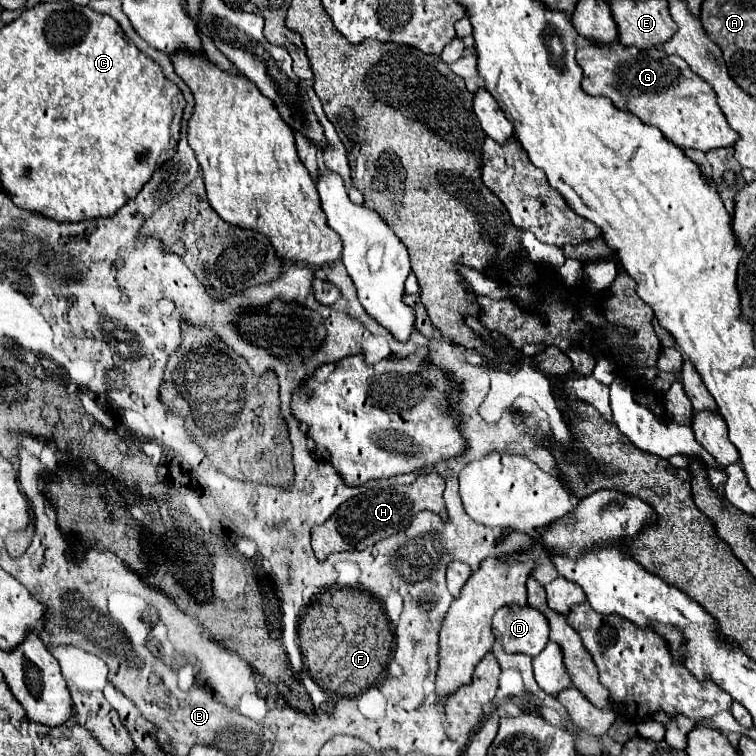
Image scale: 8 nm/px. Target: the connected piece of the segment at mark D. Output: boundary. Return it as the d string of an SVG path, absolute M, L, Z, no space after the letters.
M512 604L500 608L492 620L492 630L500 646L510 654L522 652L528 656L538 656L550 640L548 620L530 606L522 608Z

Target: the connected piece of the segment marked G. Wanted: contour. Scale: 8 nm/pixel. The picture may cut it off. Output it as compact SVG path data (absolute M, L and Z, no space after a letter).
M586 42L584 46L578 48L576 60L580 68L584 70L582 88L586 94L610 98L620 110L632 112L648 126L656 126L664 134L664 138L670 140L672 144L680 148L710 152L716 148L730 148L738 142L738 134L728 126L722 110L716 106L716 94L712 86L708 86L696 72L692 72L692 68L680 56L666 54L662 46L660 50L656 46L648 48L644 50L644 56L642 56L642 50L636 46L620 46L620 44L600 46L596 42Z

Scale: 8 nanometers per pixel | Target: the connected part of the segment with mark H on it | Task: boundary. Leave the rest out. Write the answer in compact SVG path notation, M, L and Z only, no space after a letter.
M430 472L416 478L410 486L394 486L394 488L380 488L380 490L366 490L360 496L350 498L344 502L330 520L326 520L322 526L316 526L312 530L312 550L318 560L326 560L330 554L336 552L358 552L364 550L388 536L394 536L402 532L402 524L408 526L412 518L418 514L418 510L432 510L438 512L442 518L444 514L444 480L440 474Z

